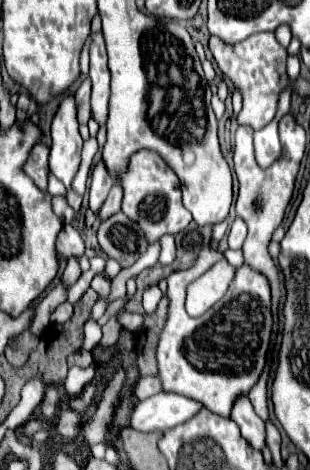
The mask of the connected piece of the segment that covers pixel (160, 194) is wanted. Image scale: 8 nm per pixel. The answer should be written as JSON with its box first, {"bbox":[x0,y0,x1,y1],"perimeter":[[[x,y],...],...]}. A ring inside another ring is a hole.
{"bbox":[122,150,192,242],"perimeter":[[[140,150],[136,156],[132,156],[130,170],[122,174],[122,188],[124,188],[124,200],[122,200],[122,212],[136,220],[140,228],[144,228],[144,234],[150,242],[162,238],[164,234],[178,234],[182,232],[190,222],[192,214],[182,204],[182,192],[180,192],[180,180],[176,172],[152,150]]]}

